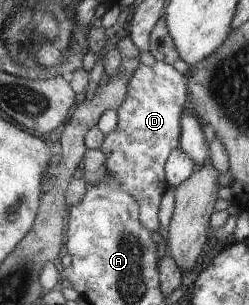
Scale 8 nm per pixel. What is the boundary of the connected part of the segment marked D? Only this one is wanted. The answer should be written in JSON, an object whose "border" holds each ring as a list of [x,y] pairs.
{"border":[[[156,61],[152,66],[139,64],[128,79],[124,100],[116,110],[118,122],[110,134],[103,136],[102,144],[98,146],[104,154],[104,166],[110,180],[134,197],[139,206],[138,222],[150,232],[161,231],[158,223],[158,205],[163,191],[167,189],[163,168],[170,150],[179,146],[180,114],[188,103],[186,83],[186,75],[165,62]]]}

